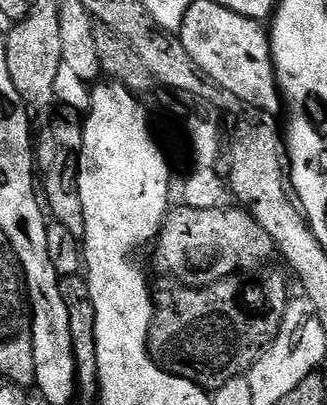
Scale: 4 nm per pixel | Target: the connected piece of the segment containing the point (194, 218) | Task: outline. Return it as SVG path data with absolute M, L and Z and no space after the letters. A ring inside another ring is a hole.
M181 205L179 209L170 210L165 217L165 224L158 233L153 251L153 263L161 277L183 283L187 287L210 287L212 283L218 283L220 279L236 276L236 271L253 271L261 267L272 255L275 255L273 238L260 227L252 215L244 209L229 211L230 209L218 209L204 211L203 209L191 209Z

